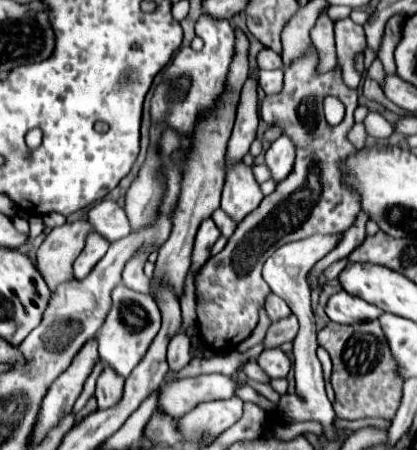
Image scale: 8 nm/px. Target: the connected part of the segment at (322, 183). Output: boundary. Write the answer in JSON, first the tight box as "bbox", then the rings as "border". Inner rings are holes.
{"bbox":[197,44,359,350],"border":[[[311,44],[309,52],[285,68],[285,86],[277,96],[265,96],[261,102],[261,118],[267,124],[279,124],[283,134],[291,136],[297,146],[293,172],[279,182],[271,196],[265,196],[259,208],[247,214],[227,246],[211,256],[197,276],[197,314],[203,342],[211,350],[235,350],[257,326],[259,308],[271,294],[261,268],[265,260],[283,244],[307,238],[311,234],[333,234],[351,228],[359,214],[357,196],[349,192],[339,178],[339,162],[355,152],[345,138],[353,126],[353,110],[357,108],[357,90],[349,88],[341,78],[341,68],[317,72],[319,54]],[[335,96],[345,104],[345,120],[329,126],[323,114],[323,98]]]}

